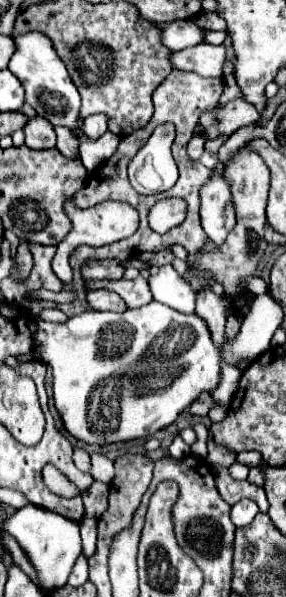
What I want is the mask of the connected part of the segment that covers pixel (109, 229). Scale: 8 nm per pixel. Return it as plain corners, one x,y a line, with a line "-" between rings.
67,200
67,212
69,212
69,218
73,222
73,230
67,234
67,240
57,244
57,254
53,258
53,272
59,280
63,280
63,284
69,284
73,278
73,270
69,266
69,256
77,246
81,246
81,244
103,246
109,242
117,242
121,238
131,236
139,226
137,212
129,204
123,204
123,202
103,202
103,204
87,208
87,210
77,210
73,206
73,202

